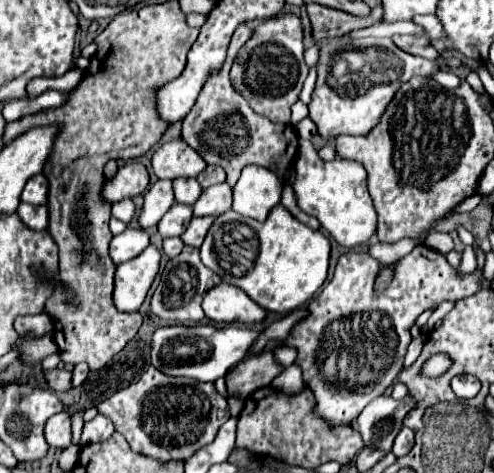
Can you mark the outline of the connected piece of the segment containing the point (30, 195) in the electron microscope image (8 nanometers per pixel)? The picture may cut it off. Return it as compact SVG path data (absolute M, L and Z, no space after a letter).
M43 173L33 175L33 179L27 181L27 185L21 193L21 201L31 203L31 205L47 203L47 179L45 179Z

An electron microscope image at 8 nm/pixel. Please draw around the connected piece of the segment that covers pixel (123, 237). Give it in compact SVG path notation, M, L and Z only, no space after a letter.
M125 229L125 233L113 237L111 241L111 257L119 265L137 257L149 245L149 235L143 229Z

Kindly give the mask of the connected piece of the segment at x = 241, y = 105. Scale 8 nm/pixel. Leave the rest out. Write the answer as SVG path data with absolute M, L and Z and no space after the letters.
M239 25L231 45L229 45L229 55L223 65L223 69L217 75L211 75L211 79L205 83L201 89L197 103L193 109L187 113L183 121L183 141L193 147L209 165L221 165L227 173L227 183L233 187L239 179L239 173L245 165L255 163L261 167L267 167L273 171L281 181L287 181L291 167L295 165L297 159L297 147L299 147L299 137L293 125L283 125L283 123L273 123L267 117L257 115L247 101L231 87L229 71L231 65L239 53L239 49L249 41L253 31L247 25Z

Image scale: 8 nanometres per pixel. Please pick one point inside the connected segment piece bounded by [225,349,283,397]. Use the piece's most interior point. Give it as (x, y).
(258, 371)

